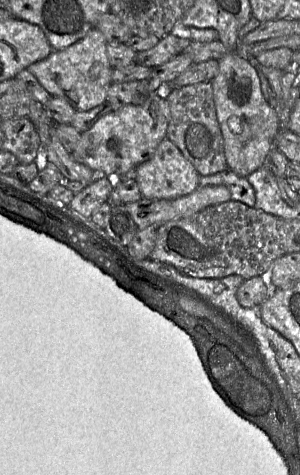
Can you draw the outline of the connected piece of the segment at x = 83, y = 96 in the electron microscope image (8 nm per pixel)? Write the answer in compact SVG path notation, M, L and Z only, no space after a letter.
M96 28L63 50L53 50L45 59L27 67L43 88L53 97L66 100L76 111L88 111L106 100L112 83L112 67L107 57L107 41Z

